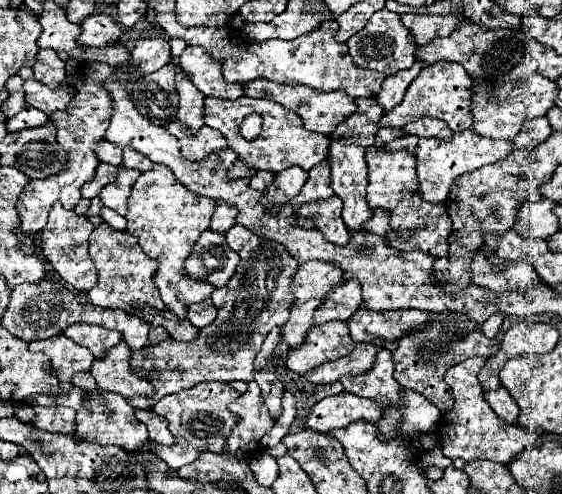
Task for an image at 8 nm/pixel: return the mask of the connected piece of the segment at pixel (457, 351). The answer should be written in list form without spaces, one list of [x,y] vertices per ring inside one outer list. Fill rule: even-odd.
[[[439,313],[437,319],[443,319],[443,321],[435,321],[423,327],[423,331],[411,333],[409,337],[403,337],[399,341],[399,347],[393,353],[393,363],[395,363],[395,379],[399,381],[399,385],[415,393],[421,393],[427,401],[431,401],[441,411],[441,415],[447,415],[453,409],[453,393],[451,393],[451,387],[445,383],[445,373],[453,365],[469,357],[495,355],[499,349],[499,343],[497,339],[487,339],[485,335],[479,335],[477,331],[479,325],[471,325],[471,321],[459,319],[457,313]],[[451,325],[459,325],[467,329],[461,341],[455,341],[455,333],[451,333]]]

